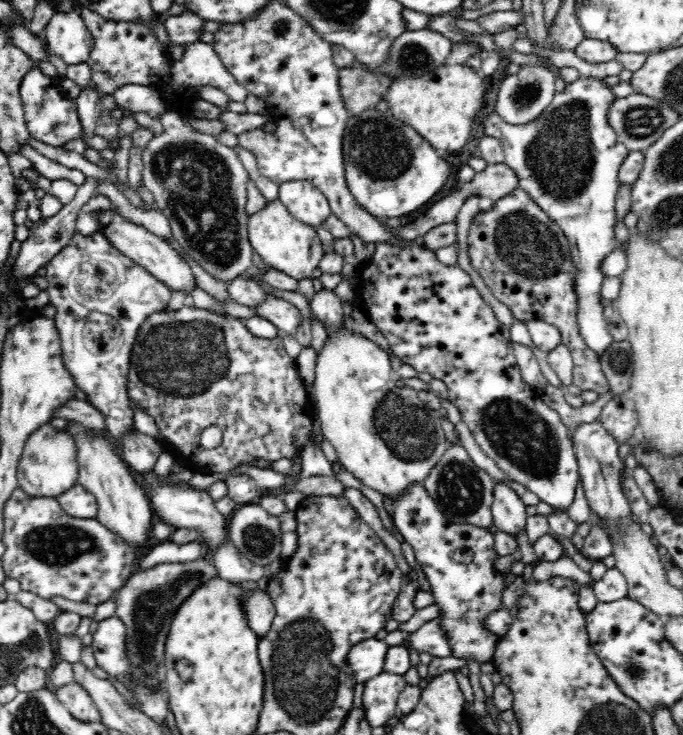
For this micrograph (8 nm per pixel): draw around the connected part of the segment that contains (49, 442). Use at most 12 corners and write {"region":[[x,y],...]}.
{"region":[[50,423],[26,440],[21,490],[58,498],[78,484],[74,437]]}

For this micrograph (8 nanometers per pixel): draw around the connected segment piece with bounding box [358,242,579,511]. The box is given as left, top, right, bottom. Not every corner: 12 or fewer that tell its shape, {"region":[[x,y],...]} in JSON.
{"region":[[377,242],[368,316],[445,382],[509,481],[570,508],[578,459],[470,275]]}

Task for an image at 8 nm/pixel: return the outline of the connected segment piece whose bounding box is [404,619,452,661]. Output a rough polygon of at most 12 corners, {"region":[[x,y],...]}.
{"region":[[441,620],[426,622],[406,634],[411,648],[444,661],[450,651],[449,637]]}

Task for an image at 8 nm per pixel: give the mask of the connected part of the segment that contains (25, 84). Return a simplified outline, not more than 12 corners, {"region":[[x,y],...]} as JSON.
{"region":[[36,66],[19,93],[32,139],[81,139],[76,99]]}

